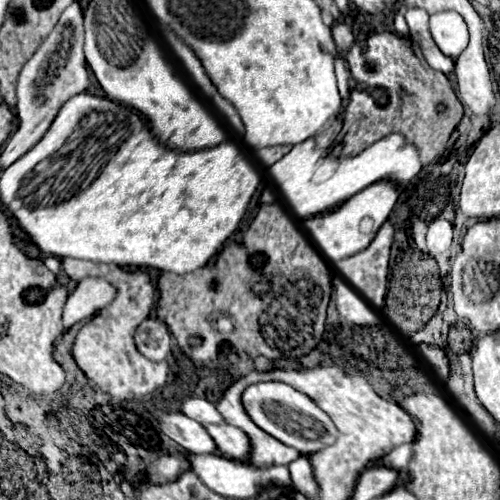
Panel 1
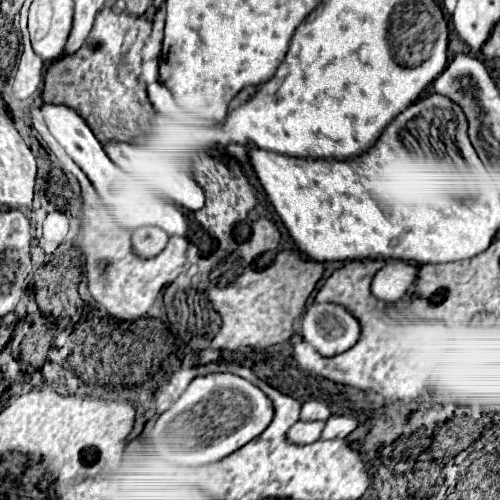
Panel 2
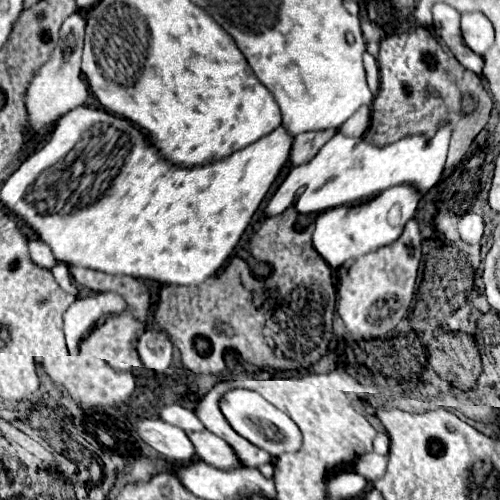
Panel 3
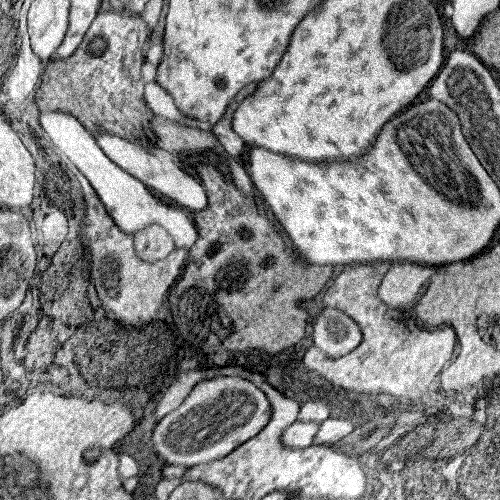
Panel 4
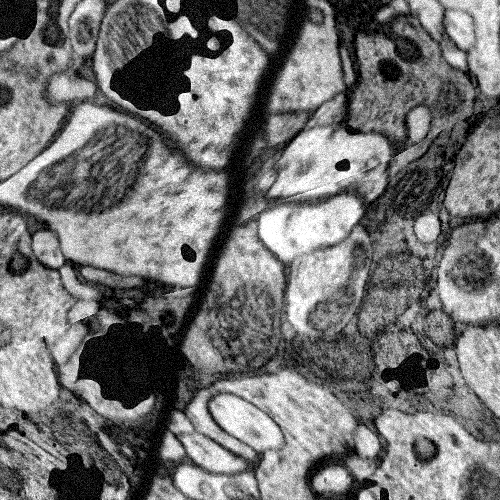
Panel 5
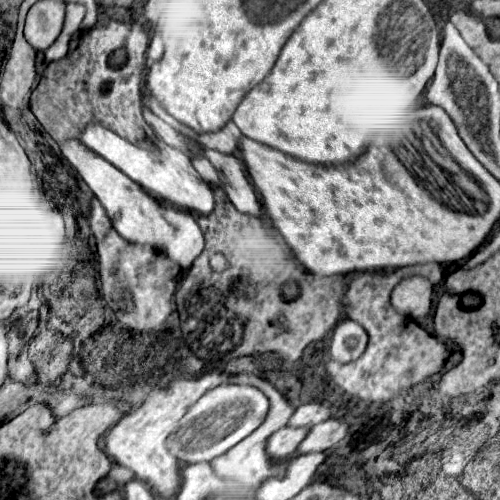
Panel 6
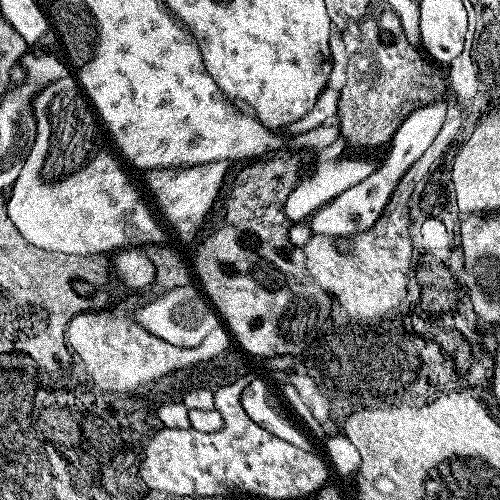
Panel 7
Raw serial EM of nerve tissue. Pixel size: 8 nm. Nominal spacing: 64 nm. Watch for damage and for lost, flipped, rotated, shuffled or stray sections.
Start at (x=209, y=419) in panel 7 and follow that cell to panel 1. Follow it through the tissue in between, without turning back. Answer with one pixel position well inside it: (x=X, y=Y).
(x=229, y=438)

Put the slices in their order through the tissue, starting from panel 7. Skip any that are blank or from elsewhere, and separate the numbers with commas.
7, 2, 4, 6, 1, 3, 5

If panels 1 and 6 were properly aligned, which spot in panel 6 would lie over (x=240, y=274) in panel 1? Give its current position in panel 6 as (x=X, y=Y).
(x=270, y=282)

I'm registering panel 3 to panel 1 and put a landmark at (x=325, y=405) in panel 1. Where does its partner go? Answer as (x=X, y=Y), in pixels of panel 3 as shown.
(x=296, y=412)

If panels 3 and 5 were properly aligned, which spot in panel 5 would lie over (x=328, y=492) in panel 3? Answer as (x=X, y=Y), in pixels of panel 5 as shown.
(x=314, y=493)

